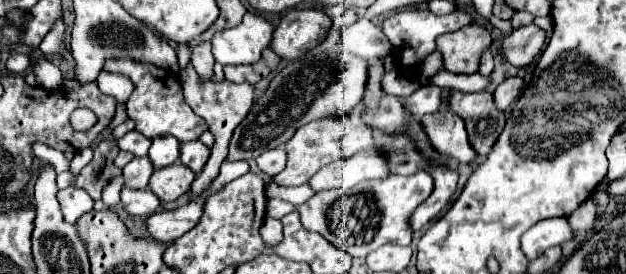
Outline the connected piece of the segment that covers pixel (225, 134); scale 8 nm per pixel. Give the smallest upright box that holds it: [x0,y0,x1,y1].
[180,64,256,200]

